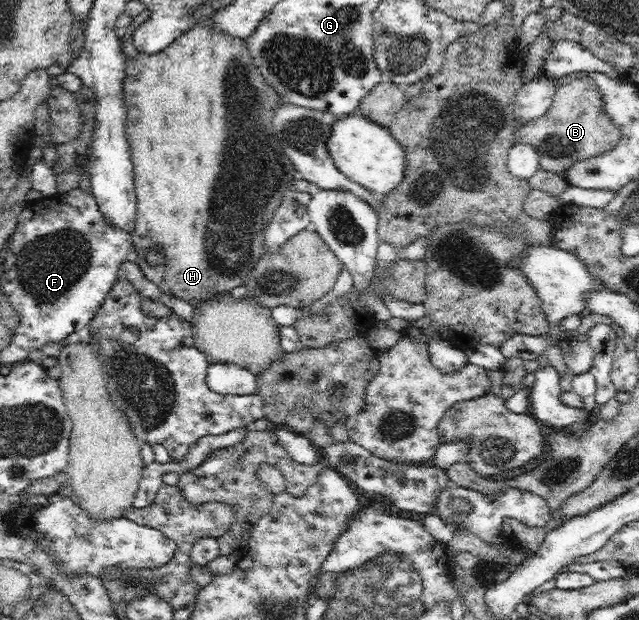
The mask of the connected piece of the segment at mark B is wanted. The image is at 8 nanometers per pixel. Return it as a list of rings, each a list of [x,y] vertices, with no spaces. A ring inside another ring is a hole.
[[[589,74],[574,80],[564,80],[564,84],[557,88],[546,115],[518,127],[517,142],[536,149],[542,170],[564,174],[572,164],[600,156],[614,148],[620,142],[620,131],[606,115],[600,89]]]

